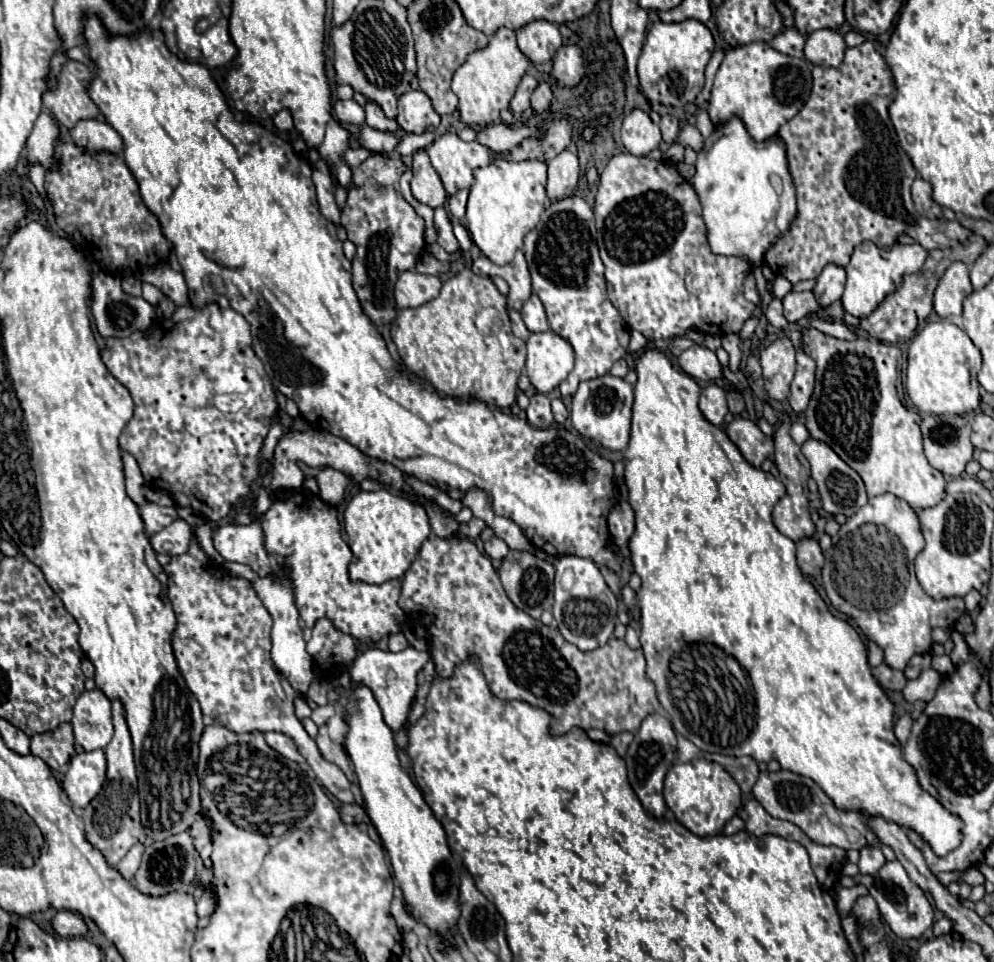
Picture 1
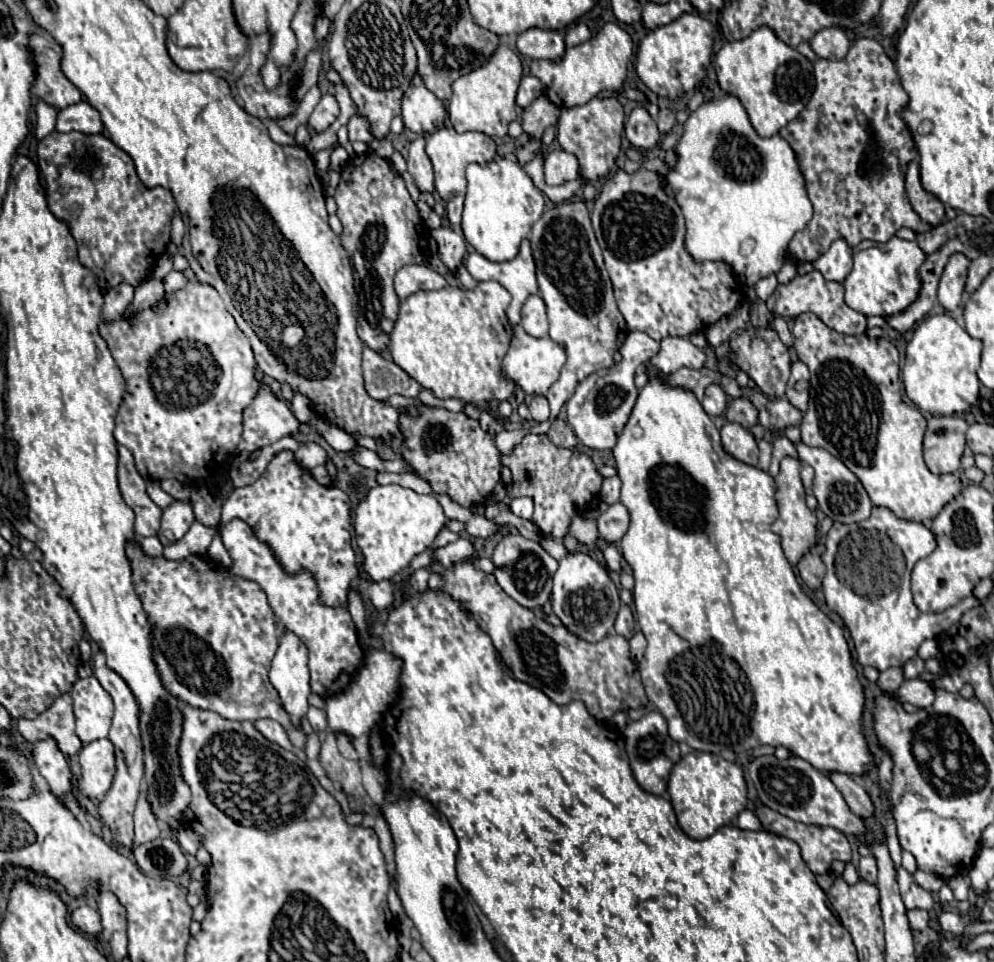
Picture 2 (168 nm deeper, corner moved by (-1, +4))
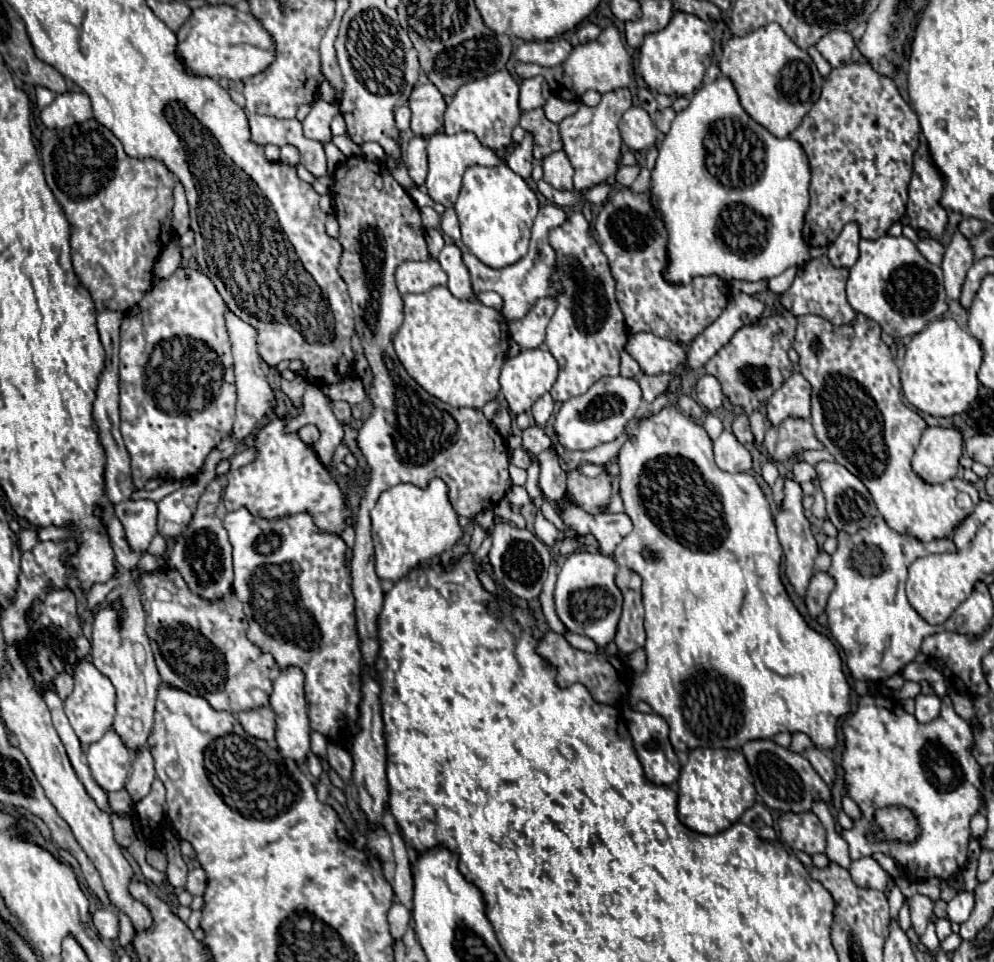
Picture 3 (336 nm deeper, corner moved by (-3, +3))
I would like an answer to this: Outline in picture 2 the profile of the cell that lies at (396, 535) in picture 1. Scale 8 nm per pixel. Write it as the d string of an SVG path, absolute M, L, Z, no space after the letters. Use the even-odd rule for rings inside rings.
M377 485L355 509L355 537L363 553L363 571L373 581L391 579L409 561L429 549L447 517L433 495L419 495L401 485Z

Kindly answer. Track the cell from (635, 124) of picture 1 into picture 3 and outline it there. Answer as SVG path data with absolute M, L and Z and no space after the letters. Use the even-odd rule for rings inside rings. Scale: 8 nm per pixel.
M631 106L623 114L619 122L619 134L623 138L623 144L627 144L629 150L647 150L655 146L657 140L657 128L653 120L639 106Z

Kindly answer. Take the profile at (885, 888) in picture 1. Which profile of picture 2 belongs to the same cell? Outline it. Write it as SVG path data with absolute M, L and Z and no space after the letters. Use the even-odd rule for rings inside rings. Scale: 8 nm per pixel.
M909 909L907 919L909 919L911 929L915 929L915 931L925 931L929 925L929 913L923 909Z

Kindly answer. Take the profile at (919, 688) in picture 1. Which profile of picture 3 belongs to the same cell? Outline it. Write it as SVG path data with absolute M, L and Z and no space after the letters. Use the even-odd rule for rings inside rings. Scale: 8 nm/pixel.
M919 694L915 698L915 718L921 724L927 724L931 720L935 720L939 716L939 708L941 708L941 700L935 694Z

